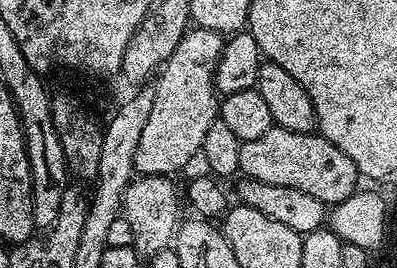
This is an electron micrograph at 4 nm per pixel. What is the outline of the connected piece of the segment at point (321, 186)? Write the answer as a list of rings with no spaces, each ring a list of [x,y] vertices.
[[[274,126],[264,133],[264,137],[256,137],[256,141],[248,141],[240,149],[240,172],[247,180],[264,181],[268,185],[288,185],[288,189],[301,189],[304,193],[312,193],[320,202],[333,205],[342,202],[343,198],[354,194],[360,187],[360,176],[352,157],[340,153],[332,141],[328,141],[317,133],[292,133],[283,127]]]

